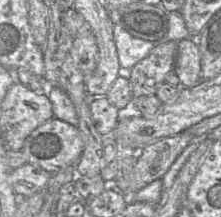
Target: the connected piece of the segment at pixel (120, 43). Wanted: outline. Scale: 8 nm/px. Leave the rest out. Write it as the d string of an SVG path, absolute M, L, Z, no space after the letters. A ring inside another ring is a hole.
M114 25L114 39L123 72L131 72L158 45L132 36L119 25Z

